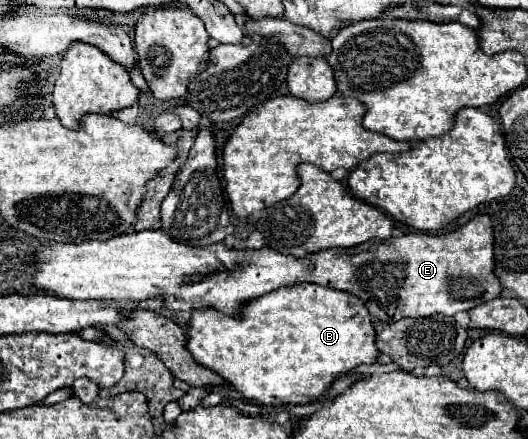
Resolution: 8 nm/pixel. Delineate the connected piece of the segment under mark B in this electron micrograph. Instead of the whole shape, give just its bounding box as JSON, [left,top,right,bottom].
[186,283,380,405]

